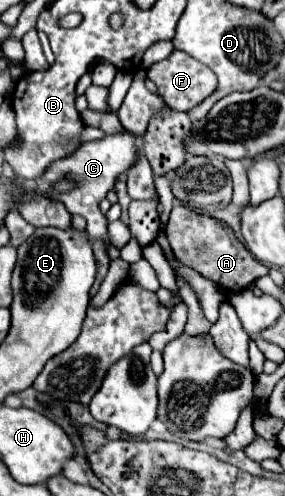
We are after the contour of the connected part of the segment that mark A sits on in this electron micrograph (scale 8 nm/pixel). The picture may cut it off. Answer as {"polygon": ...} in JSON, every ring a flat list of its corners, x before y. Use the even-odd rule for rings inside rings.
{"polygon":[[183,204,173,206,169,222,165,226,165,236,179,262,197,270,201,276,213,280,225,294,245,290,249,282,255,282,269,270,255,256,251,256,251,252,247,252,247,248,235,238,233,230,225,222,219,222,205,214,197,214,195,210]]}

